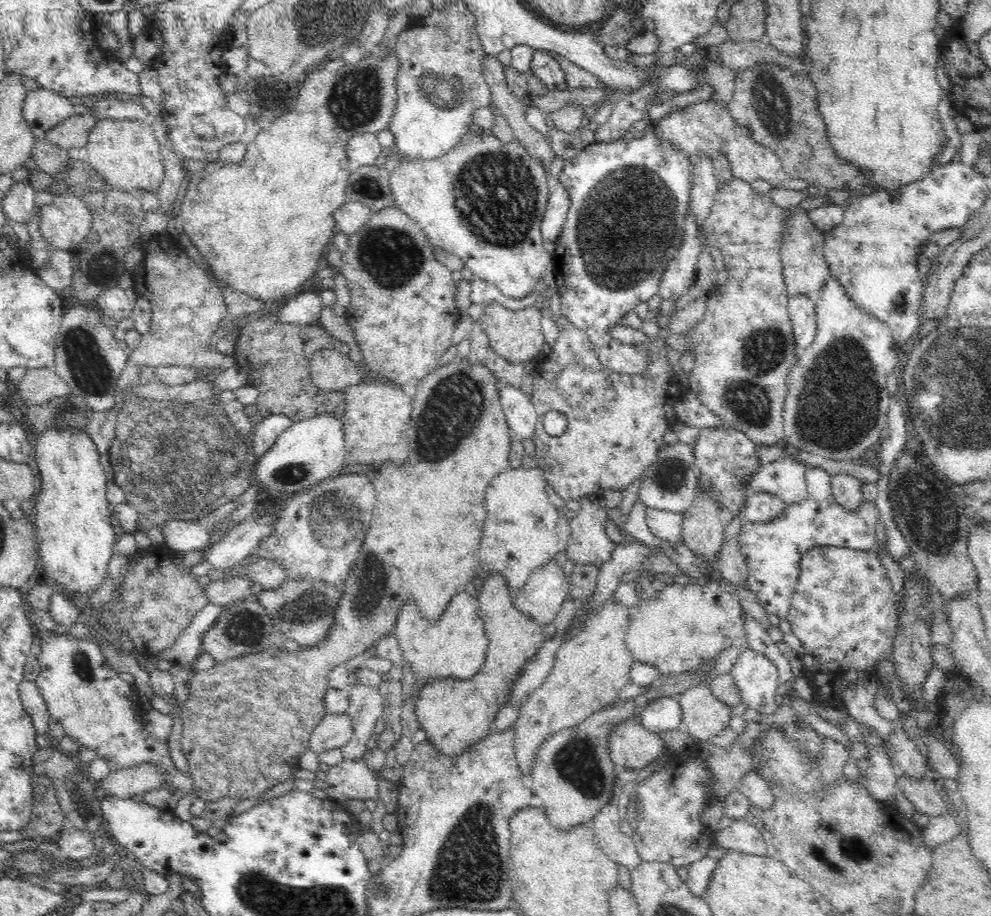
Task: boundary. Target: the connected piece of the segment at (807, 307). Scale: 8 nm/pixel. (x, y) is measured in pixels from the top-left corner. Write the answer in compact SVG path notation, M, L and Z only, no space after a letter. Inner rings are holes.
M789 296L787 309L793 324L798 356L813 343L817 332L815 303L807 296Z

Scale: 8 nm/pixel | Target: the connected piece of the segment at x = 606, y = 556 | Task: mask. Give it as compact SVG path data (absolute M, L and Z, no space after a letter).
M602 498L579 500L582 508L570 517L571 533L566 545L567 558L575 564L601 566L610 560L614 543L608 538L605 524L608 507Z

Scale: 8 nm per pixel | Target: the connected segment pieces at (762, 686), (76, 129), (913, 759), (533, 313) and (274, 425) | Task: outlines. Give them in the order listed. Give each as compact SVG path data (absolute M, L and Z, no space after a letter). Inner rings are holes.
M743 648L730 671L740 690L741 700L762 715L776 712L774 701L779 686L779 671L765 655Z
M74 114L47 131L47 140L74 155L82 154L87 146L91 130L99 120L99 116L92 114Z
M895 731L894 734L890 734L885 744L890 746L900 772L906 776L914 780L922 780L924 776L933 774L927 758L920 753L914 741L906 735L905 731Z
M494 300L484 305L482 323L496 354L512 364L524 364L528 360L537 361L540 357L540 350L542 350L542 344L545 342L541 331L543 315L536 307L523 308L520 311L513 312L504 308L498 300Z
M284 415L263 417L260 424L252 431L251 454L253 460L268 452L274 446L278 436L294 423Z

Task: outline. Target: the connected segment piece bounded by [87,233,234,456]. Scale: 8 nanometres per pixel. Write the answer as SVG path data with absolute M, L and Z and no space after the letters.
M167 233L167 236L158 234L157 237L148 244L142 260L131 272L136 294L151 302L153 313L150 330L141 335L135 349L128 351L126 368L118 378L116 406L108 412L93 411L88 418L87 435L96 443L100 455L108 456L116 436L117 414L123 406L123 392L126 387L136 383L139 369L178 365L207 371L215 367L226 369L234 362L232 357L210 349L210 338L222 326L220 322L228 316L220 286L188 258L183 246L173 236Z

